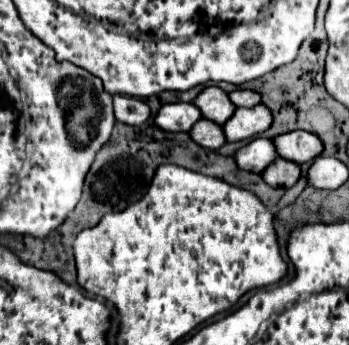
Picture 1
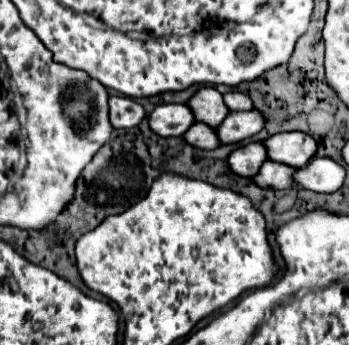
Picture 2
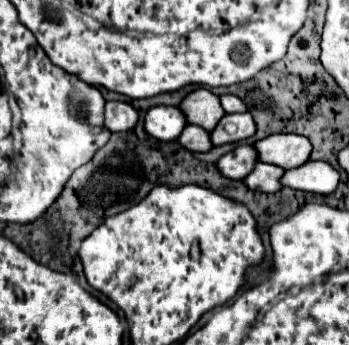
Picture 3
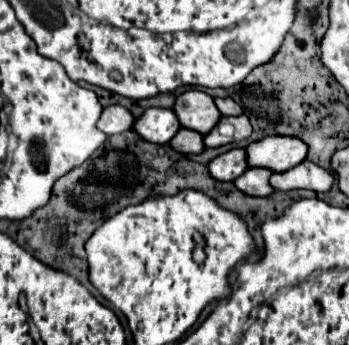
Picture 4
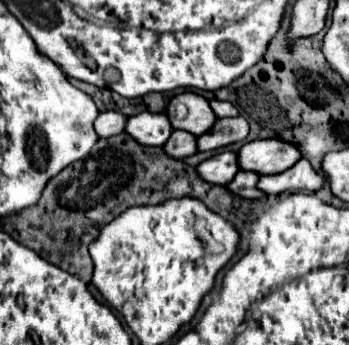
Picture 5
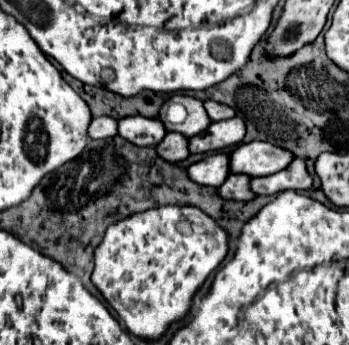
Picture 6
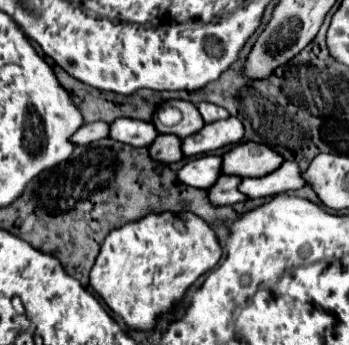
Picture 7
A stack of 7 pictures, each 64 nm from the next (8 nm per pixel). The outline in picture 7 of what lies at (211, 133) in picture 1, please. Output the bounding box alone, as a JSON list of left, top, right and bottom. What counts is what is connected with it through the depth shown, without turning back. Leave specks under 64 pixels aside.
[150,134,184,164]

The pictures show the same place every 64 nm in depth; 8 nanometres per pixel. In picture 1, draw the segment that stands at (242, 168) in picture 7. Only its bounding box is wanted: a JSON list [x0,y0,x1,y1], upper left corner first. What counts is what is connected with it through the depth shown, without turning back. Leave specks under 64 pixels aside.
[274,130,324,164]

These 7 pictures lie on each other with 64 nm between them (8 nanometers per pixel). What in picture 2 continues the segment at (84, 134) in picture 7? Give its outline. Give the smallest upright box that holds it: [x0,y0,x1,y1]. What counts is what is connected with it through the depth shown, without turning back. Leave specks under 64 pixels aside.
[110,96,146,128]

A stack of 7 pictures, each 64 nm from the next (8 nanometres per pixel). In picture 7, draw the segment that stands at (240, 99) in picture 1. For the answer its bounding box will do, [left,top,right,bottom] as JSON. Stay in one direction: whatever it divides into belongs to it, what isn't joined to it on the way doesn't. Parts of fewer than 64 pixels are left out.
[198,102,230,124]

